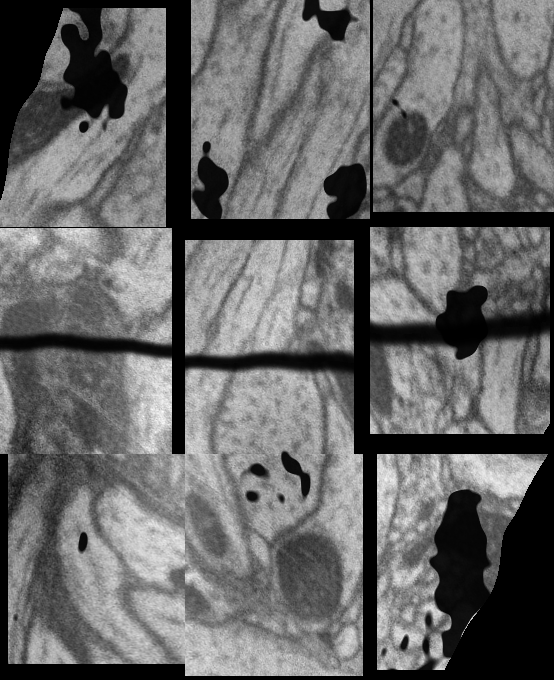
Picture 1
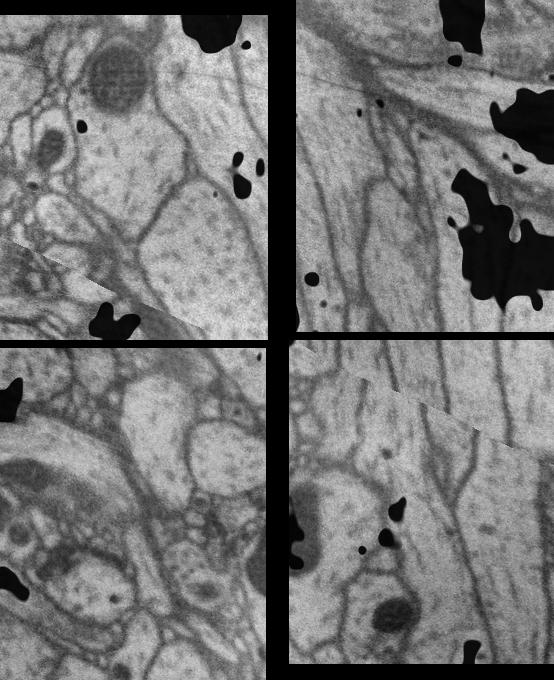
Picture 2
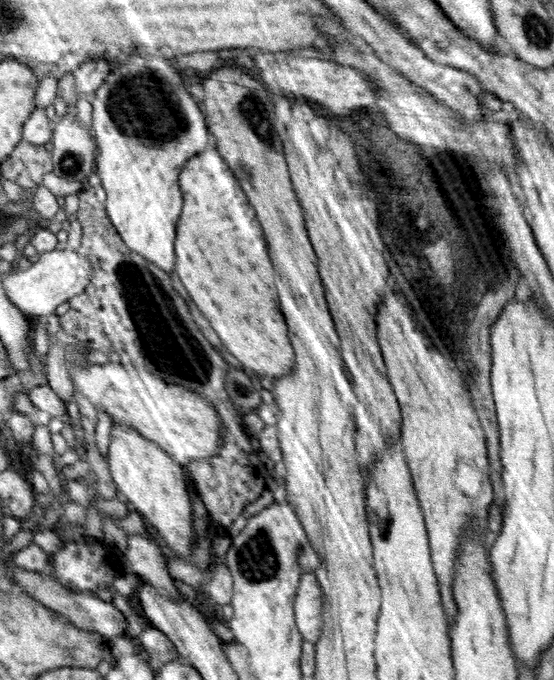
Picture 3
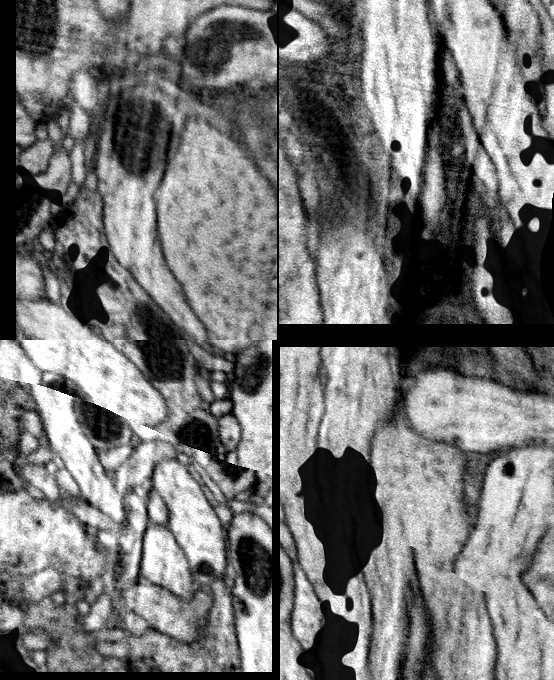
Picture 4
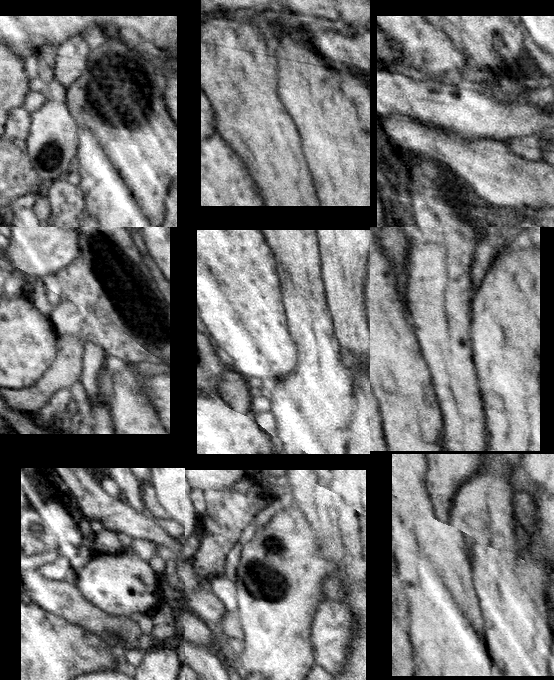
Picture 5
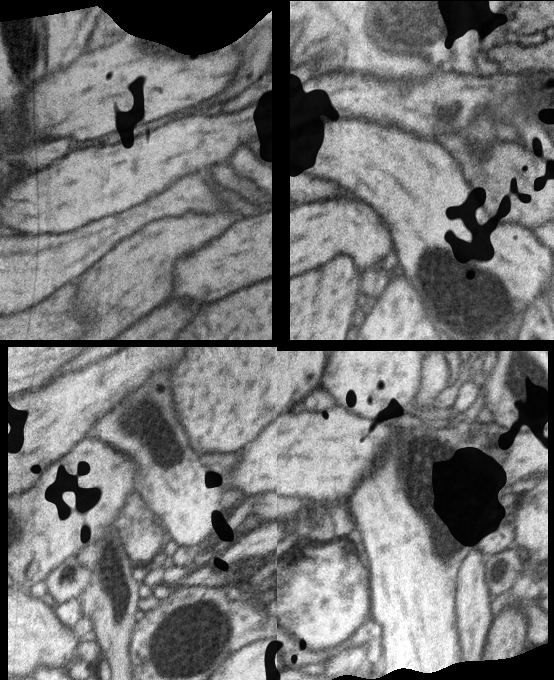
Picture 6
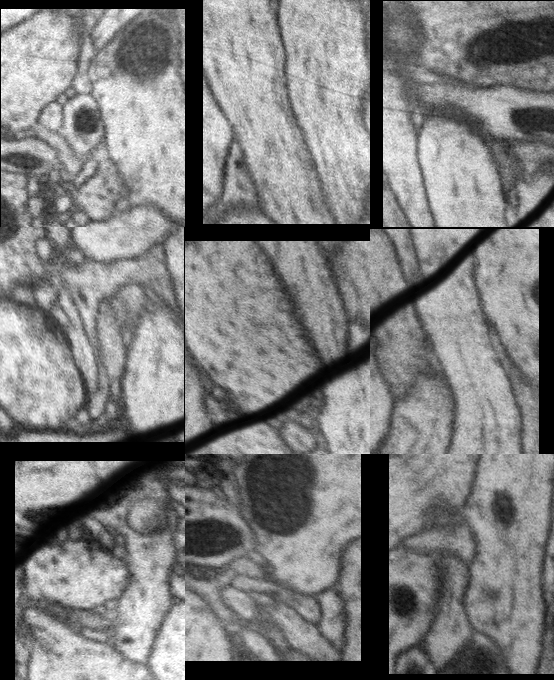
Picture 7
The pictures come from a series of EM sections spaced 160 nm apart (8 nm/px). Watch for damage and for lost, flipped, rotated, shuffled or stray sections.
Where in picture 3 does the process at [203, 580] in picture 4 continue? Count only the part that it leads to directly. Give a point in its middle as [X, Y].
[148, 477]

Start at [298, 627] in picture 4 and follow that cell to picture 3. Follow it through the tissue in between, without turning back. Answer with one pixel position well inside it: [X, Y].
[308, 605]

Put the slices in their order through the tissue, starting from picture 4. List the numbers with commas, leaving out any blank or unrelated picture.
4, 1, 3, 5, 2, 7, 6

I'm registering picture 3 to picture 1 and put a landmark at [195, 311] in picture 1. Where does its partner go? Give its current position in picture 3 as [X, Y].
[371, 390]

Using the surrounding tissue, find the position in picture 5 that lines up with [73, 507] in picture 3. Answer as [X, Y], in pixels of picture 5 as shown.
[117, 532]

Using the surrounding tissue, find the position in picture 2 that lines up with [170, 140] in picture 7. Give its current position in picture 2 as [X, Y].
[141, 143]

